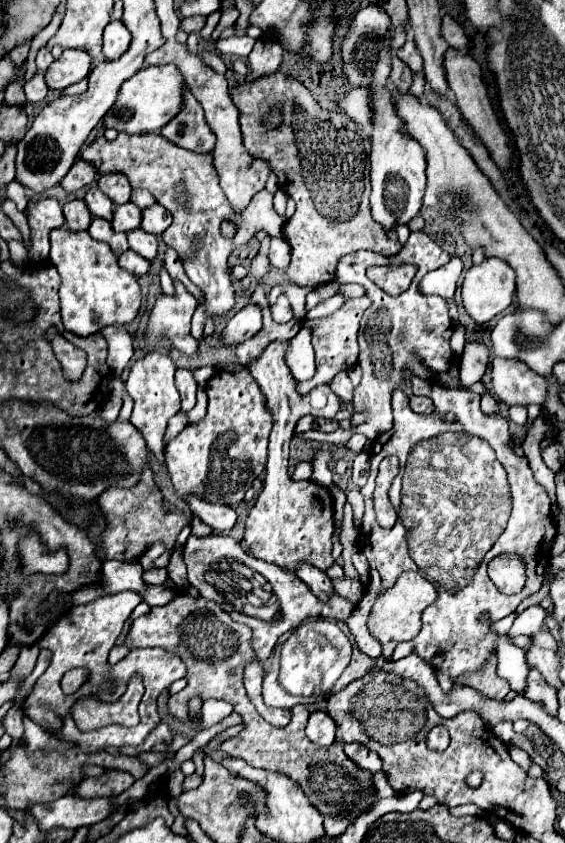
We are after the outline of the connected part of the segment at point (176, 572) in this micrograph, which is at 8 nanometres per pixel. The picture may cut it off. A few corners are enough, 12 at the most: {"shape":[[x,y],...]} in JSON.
{"shape":[[174,549],[168,577],[180,589],[188,589],[182,549]]}

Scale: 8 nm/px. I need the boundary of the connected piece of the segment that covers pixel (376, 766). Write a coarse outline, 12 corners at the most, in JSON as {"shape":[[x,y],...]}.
{"shape":[[358,743],[344,745],[344,753],[360,769],[378,773],[380,757]]}

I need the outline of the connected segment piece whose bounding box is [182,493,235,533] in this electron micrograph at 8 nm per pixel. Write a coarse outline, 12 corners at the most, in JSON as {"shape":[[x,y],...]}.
{"shape":[[182,495],[190,511],[220,533],[232,529],[235,510]]}

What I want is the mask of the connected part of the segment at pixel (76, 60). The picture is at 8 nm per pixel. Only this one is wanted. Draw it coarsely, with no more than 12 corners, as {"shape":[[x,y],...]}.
{"shape":[[64,49],[46,71],[56,91],[84,79],[92,59],[82,49]]}

